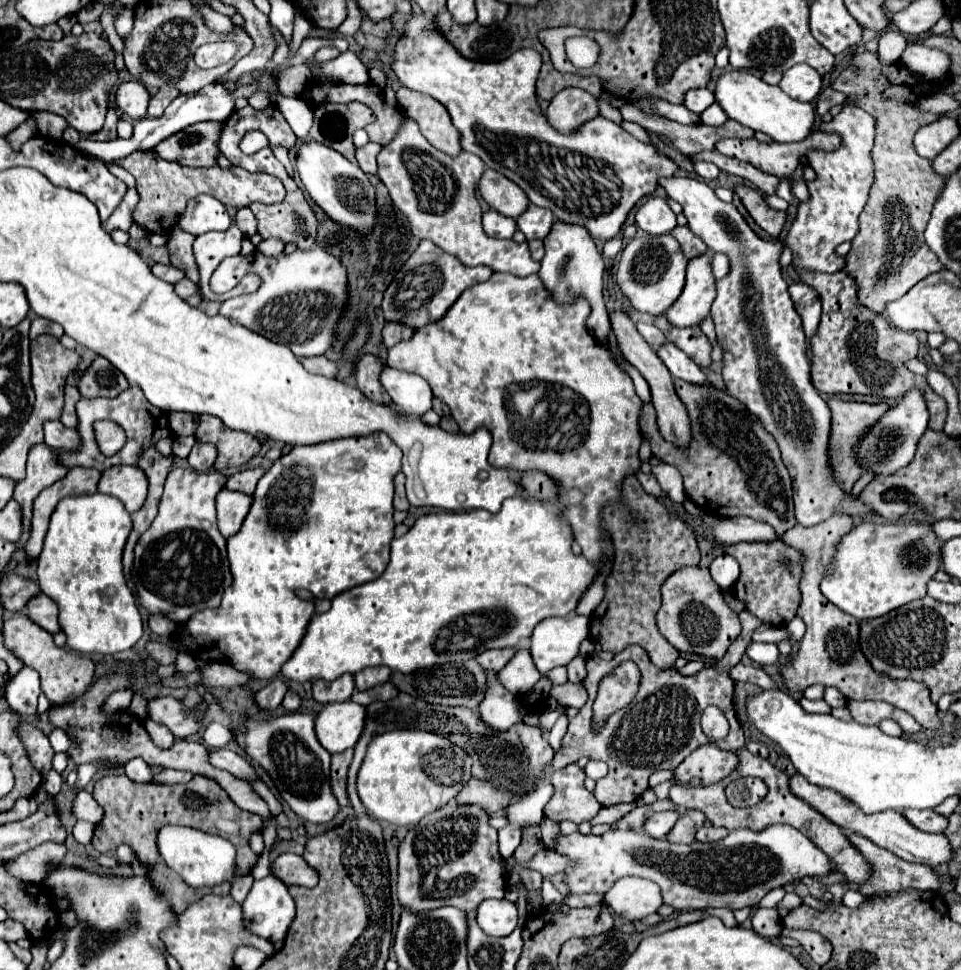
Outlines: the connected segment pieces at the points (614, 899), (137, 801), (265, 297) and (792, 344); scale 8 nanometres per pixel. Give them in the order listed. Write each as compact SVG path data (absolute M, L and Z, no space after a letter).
M623 877L603 895L603 903L623 919L637 921L661 907L661 891L649 879Z
M103 775L97 779L92 795L105 811L103 819L95 825L95 835L91 841L93 847L99 853L113 853L121 843L129 845L137 855L137 859L147 867L147 879L151 881L151 885L163 895L163 899L171 905L175 913L183 913L183 909L189 903L197 901L199 897L211 891L219 895L229 895L231 883L223 883L215 889L193 889L187 883L183 883L175 873L171 873L171 869L167 869L167 865L163 865L163 861L159 859L157 851L157 833L163 825L187 825L207 833L217 833L215 829L217 819L229 819L229 821L235 819L241 825L239 835L231 837L237 849L235 873L247 875L257 861L257 855L249 847L249 837L251 833L261 829L261 817L239 809L213 779L195 775L185 785L157 785L157 783L135 783L127 775Z
M323 247L309 251L295 249L285 255L265 257L257 249L249 255L235 255L221 261L215 271L249 271L257 273L263 283L257 293L227 299L219 315L267 337L269 341L287 345L297 357L323 355L333 343L333 329L347 303L347 273L339 259L331 257Z
M669 177L659 181L671 199L675 199L683 207L683 215L689 221L693 233L697 233L703 243L713 253L725 253L731 261L731 273L717 281L717 297L711 305L711 317L715 321L717 337L723 341L723 379L727 393L739 399L749 413L757 415L763 427L777 439L783 463L789 469L793 479L793 503L795 503L795 519L803 527L817 525L825 521L833 513L841 511L851 517L863 515L873 517L861 499L853 501L853 495L845 495L835 481L831 481L831 469L827 469L827 441L831 429L831 411L827 403L821 399L817 389L811 383L811 363L807 359L807 341L801 327L801 317L793 307L793 301L787 291L787 283L781 277L779 257L781 243L759 239L747 221L739 215L733 203L723 203L715 191L697 179L691 177Z

